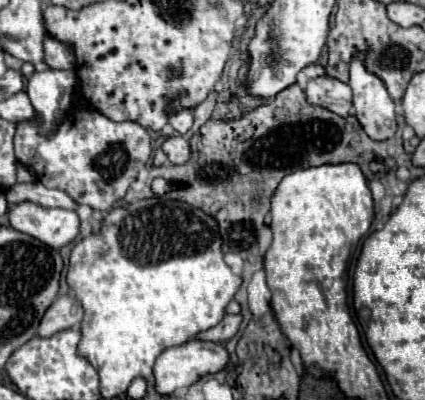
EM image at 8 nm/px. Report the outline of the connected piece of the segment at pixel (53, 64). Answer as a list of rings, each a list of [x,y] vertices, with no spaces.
[[[48,36],[44,40],[44,52],[46,52],[46,64],[50,68],[58,68],[58,70],[74,68],[74,50],[70,44]]]

